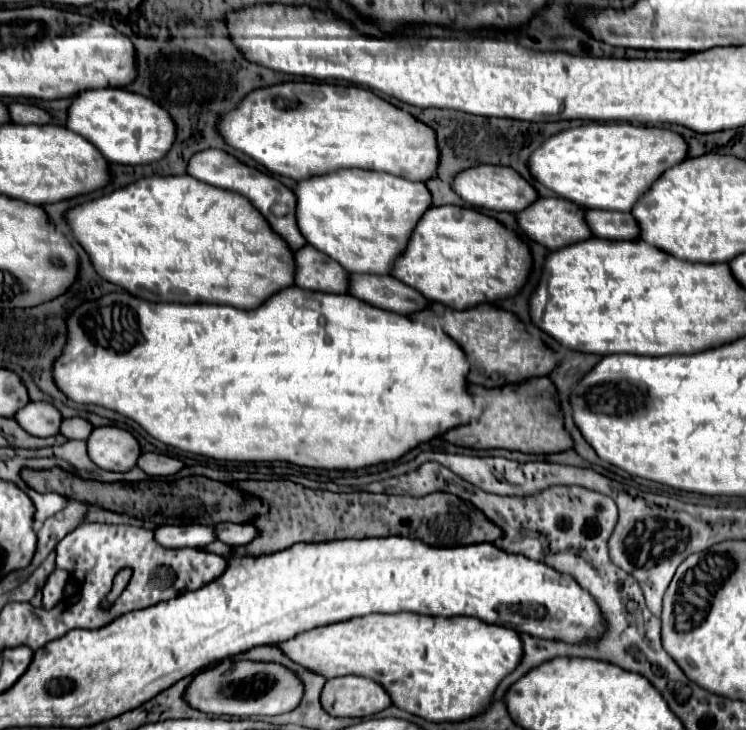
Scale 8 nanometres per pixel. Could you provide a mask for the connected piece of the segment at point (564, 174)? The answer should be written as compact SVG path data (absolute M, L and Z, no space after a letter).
M586 123L566 129L550 141L544 141L530 157L532 175L552 189L556 195L584 207L584 209L614 209L632 211L636 201L650 189L654 179L674 165L688 159L688 143L682 135L664 127L638 127L630 123Z

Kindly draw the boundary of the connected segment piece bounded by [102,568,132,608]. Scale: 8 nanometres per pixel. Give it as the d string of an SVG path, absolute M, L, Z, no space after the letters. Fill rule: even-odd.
M130 568L122 569L115 577L113 582L113 587L110 593L106 596L104 601L102 602L102 606L111 606L112 603L116 600L116 598L121 594L121 592L127 586L132 575L132 570Z

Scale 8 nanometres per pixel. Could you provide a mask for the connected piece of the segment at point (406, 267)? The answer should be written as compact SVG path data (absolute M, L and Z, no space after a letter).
M432 207L418 221L408 249L398 257L392 277L422 291L424 297L454 309L514 297L532 269L530 247L506 225L476 209Z

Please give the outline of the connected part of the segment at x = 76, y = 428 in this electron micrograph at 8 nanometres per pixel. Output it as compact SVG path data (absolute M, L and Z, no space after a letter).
M72 417L72 419L64 419L60 433L68 439L88 439L92 433L92 423L82 419L82 417Z

